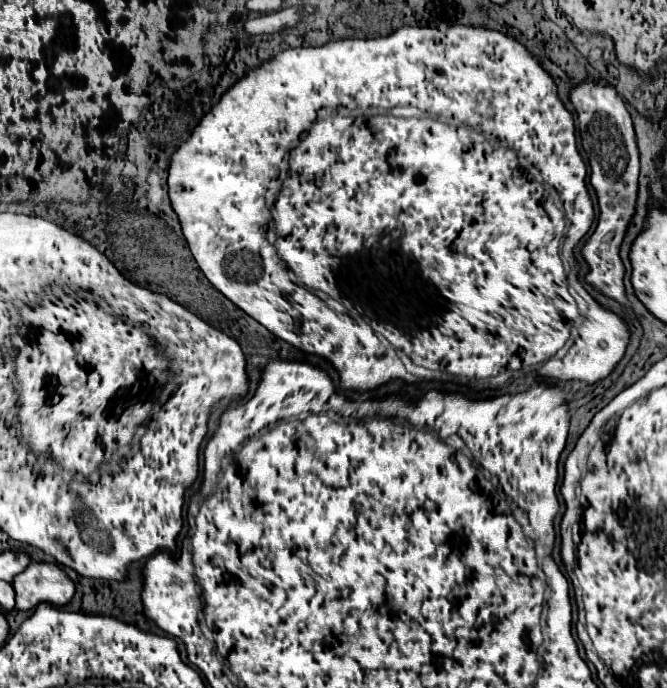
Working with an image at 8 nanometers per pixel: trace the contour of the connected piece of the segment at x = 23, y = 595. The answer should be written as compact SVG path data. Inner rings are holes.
M32 562L22 574L18 574L14 578L12 586L16 590L16 608L18 610L34 610L42 602L54 604L54 606L64 606L76 594L74 580L54 562Z

